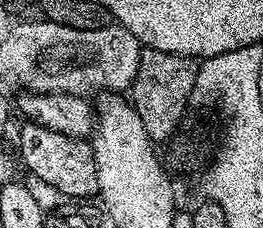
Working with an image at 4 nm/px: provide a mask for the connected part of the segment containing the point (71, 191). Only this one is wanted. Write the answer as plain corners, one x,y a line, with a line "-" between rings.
23,123
18,136
18,148
26,168
42,184
55,188
62,198
90,198
98,192
98,171
94,157
94,145
89,139
69,137
48,126
38,123

